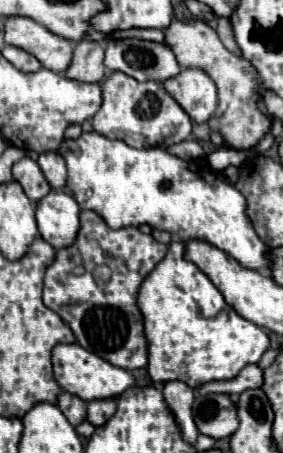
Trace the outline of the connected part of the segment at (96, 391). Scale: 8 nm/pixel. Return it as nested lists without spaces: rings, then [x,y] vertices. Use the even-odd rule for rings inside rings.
[[[78,342],[54,346],[54,350],[52,350],[52,368],[54,368],[54,380],[60,384],[60,388],[64,392],[80,396],[84,402],[90,402],[90,400],[96,400],[96,398],[116,398],[128,386],[134,384],[134,378],[128,370],[112,366],[110,362],[102,360],[94,352],[84,350]]]

